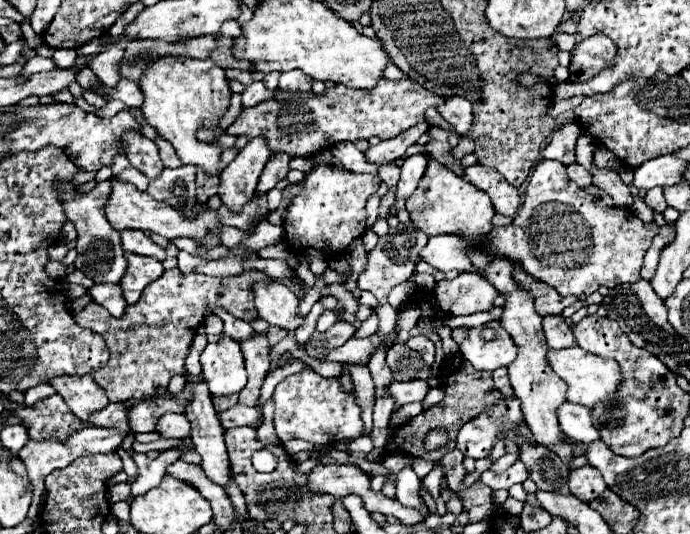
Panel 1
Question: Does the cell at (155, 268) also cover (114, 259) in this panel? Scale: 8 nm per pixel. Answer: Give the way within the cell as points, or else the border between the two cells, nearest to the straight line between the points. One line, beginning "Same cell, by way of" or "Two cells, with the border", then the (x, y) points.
Two cells, with the border (120, 284), (121, 280), (123, 279), (123, 276), (125, 276), (125, 274), (127, 273), (128, 268), (128, 262), (124, 251)

